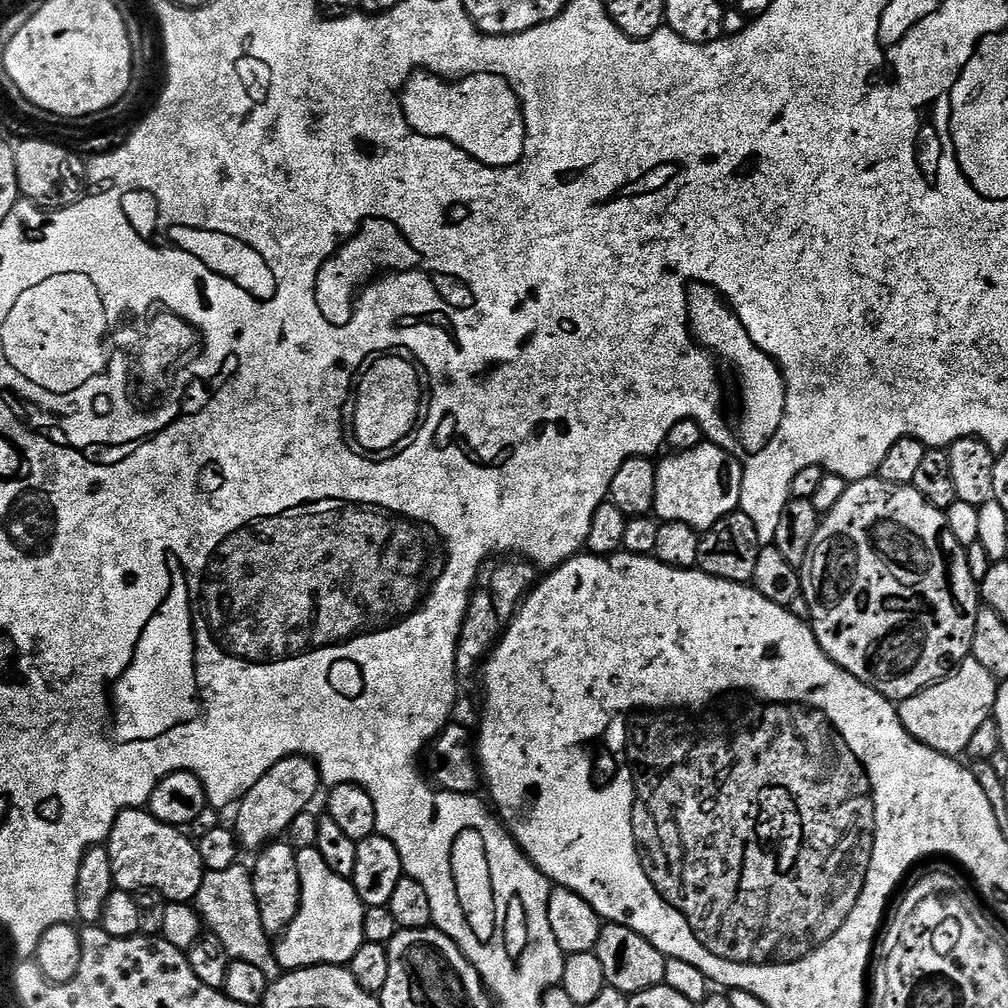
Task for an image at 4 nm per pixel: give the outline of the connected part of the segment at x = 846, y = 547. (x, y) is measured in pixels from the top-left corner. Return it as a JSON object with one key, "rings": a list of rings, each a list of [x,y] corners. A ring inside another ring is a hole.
{"rings":[[[879,478],[854,480],[847,485],[837,505],[822,516],[818,530],[814,534],[812,555],[806,568],[806,587],[802,592],[803,599],[808,599],[808,612],[812,632],[822,646],[825,654],[842,670],[854,674],[869,689],[882,694],[885,700],[899,702],[918,694],[931,684],[949,675],[963,660],[969,659],[974,638],[974,622],[978,622],[978,610],[982,606],[978,582],[970,574],[970,562],[966,549],[950,534],[950,526],[945,509],[936,508],[911,484],[891,484]]]}

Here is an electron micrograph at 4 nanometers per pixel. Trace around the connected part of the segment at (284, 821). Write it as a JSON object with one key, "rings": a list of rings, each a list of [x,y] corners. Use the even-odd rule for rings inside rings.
{"rings":[[[288,756],[284,760],[278,761],[272,769],[266,773],[258,782],[258,786],[254,786],[247,792],[240,801],[236,812],[236,824],[234,823],[234,831],[243,847],[256,848],[260,850],[269,842],[275,841],[277,838],[283,837],[287,833],[290,822],[294,822],[294,818],[298,818],[298,814],[309,811],[313,807],[312,799],[316,796],[316,791],[322,788],[320,779],[320,769],[315,763],[306,756]]]}

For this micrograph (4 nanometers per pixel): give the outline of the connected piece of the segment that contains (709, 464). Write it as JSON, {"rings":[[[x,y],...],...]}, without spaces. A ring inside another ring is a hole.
{"rings":[[[705,442],[694,446],[694,450],[668,454],[664,461],[659,461],[656,477],[658,490],[654,512],[661,521],[682,522],[697,530],[707,530],[715,526],[722,518],[726,518],[726,514],[737,511],[740,507],[740,495],[744,489],[744,467],[717,444]]]}

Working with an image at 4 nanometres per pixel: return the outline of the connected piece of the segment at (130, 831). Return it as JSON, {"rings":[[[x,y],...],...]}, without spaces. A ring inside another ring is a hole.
{"rings":[[[127,808],[118,814],[108,835],[106,847],[110,854],[110,866],[114,866],[114,882],[121,892],[139,893],[141,890],[159,892],[168,902],[195,901],[199,886],[206,871],[200,849],[185,833],[172,824],[163,824],[154,818],[151,812],[140,808]]]}

